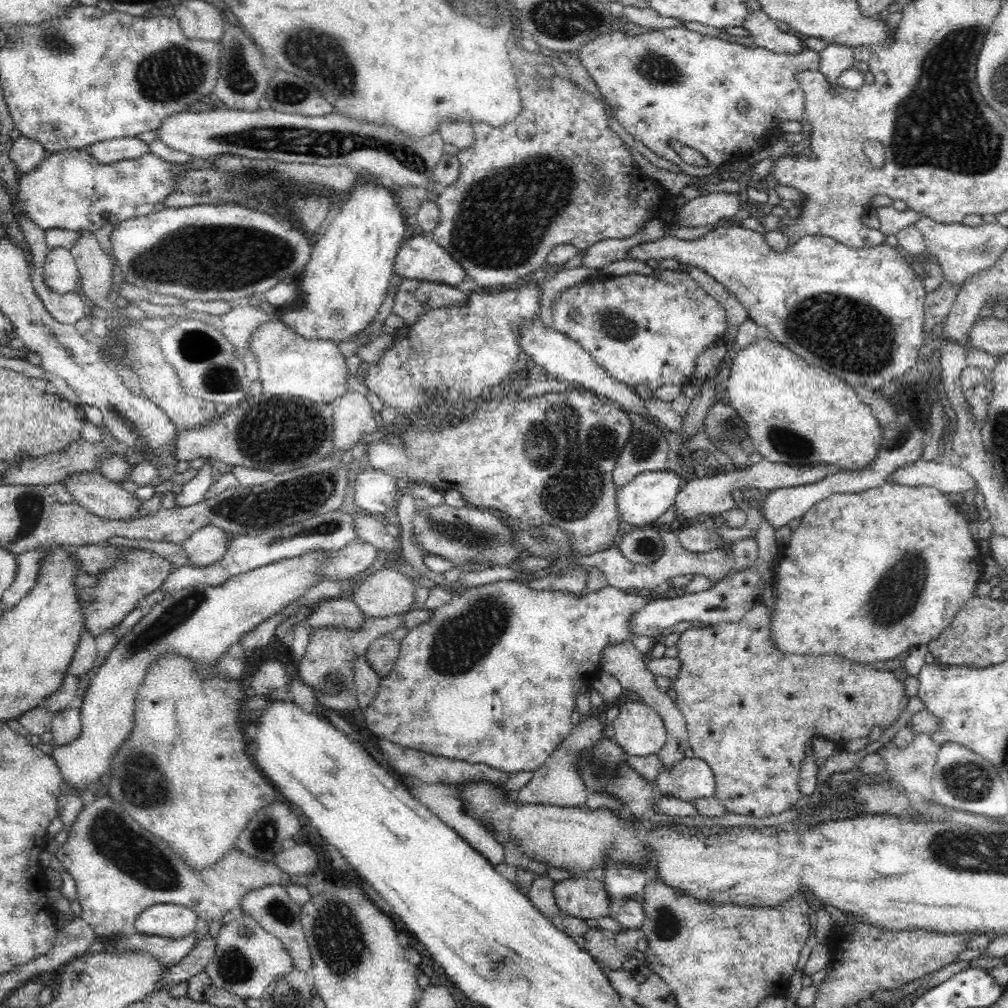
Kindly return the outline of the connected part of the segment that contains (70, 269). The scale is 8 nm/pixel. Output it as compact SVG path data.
M64 247L48 250L43 266L42 276L45 285L59 295L66 295L76 290L79 272L74 257Z

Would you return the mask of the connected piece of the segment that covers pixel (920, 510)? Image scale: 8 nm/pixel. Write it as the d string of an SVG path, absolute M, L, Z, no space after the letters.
M907 485L872 487L859 493L833 494L830 498L822 499L816 506L812 506L801 523L794 529L792 540L788 548L782 553L782 560L776 560L774 570L774 603L768 605L770 610L770 640L782 653L795 655L838 654L855 663L873 663L878 660L890 660L908 652L919 644L929 644L952 622L961 606L974 597L976 584L981 580L978 572L980 552L976 550L976 542L970 536L968 521L962 514L956 512L956 506L946 500L946 496L936 487Z

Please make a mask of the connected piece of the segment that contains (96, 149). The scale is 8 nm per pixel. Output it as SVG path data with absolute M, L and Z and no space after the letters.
M137 137L114 138L110 141L94 142L79 150L86 150L99 163L115 163L120 159L135 159L148 154L148 144Z

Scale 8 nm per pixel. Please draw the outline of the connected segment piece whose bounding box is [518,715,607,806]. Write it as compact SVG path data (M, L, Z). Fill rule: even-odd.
M587 716L582 722L574 726L572 732L559 744L558 748L548 757L548 760L533 771L533 777L518 792L518 802L526 804L550 804L550 806L582 806L586 804L589 793L581 778L579 768L579 756L582 750L597 745L605 735L606 722L603 723L597 717Z

